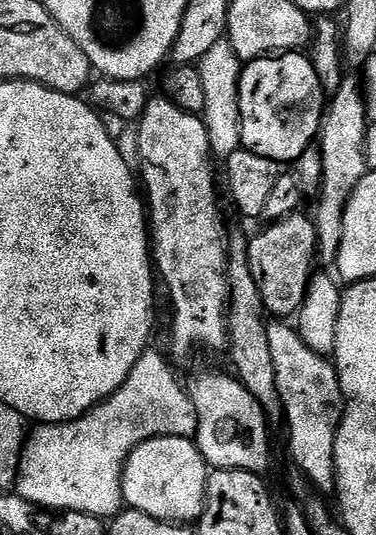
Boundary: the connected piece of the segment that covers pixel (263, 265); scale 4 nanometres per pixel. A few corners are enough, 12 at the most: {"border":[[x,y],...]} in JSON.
{"border":[[305,212],[250,237],[249,266],[274,319],[300,311],[315,273]]}

